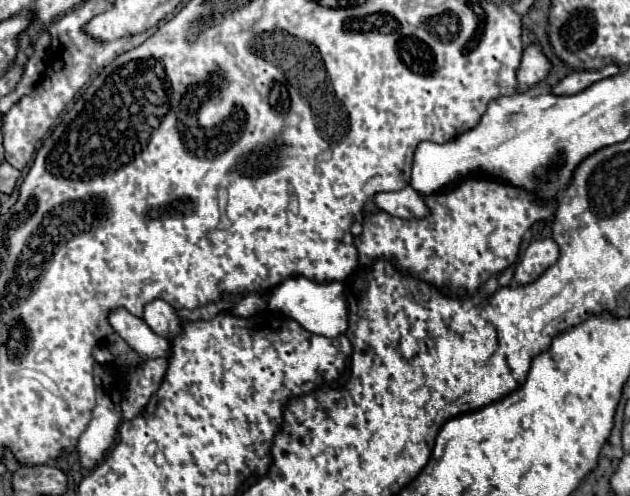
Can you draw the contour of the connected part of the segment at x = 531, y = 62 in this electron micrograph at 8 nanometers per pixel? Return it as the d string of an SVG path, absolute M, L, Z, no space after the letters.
M529 46L523 52L523 60L521 60L521 68L517 72L519 78L519 92L525 92L529 86L541 82L543 78L547 78L549 74L549 60L545 58L545 54L541 52L539 46Z

